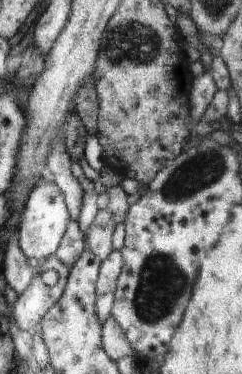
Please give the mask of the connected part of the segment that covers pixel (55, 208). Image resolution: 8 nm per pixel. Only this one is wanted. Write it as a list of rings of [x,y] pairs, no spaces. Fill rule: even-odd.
[[[40,181],[29,193],[18,221],[20,250],[26,258],[35,257],[41,262],[51,258],[60,247],[70,222],[71,213],[68,211],[64,192],[55,182]]]

